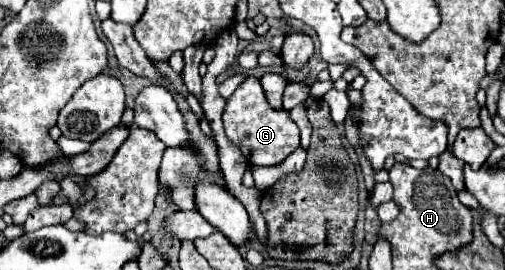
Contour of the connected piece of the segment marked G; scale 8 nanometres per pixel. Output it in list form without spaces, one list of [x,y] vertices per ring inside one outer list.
[[[246,78],[236,88],[236,92],[226,100],[222,120],[224,120],[226,136],[240,148],[240,152],[246,156],[250,164],[276,166],[300,146],[298,126],[294,124],[294,120],[286,110],[274,110],[266,102],[266,96],[264,96],[264,90],[260,88],[258,78]]]

